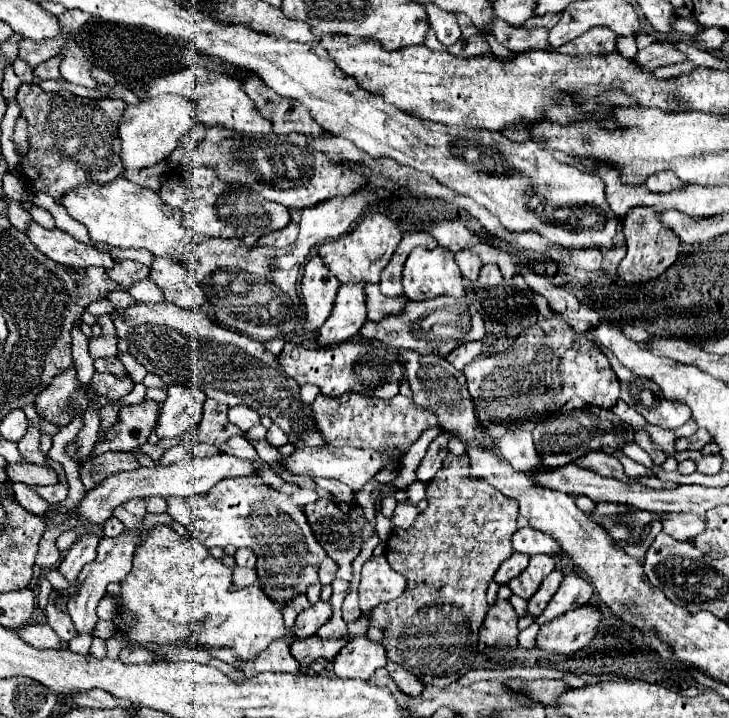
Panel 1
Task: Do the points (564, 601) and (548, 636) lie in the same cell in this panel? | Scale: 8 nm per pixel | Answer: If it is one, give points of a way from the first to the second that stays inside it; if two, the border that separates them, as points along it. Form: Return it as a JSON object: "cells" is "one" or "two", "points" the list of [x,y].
{"cells":"two","points":[[541,625],[548,624],[567,612],[585,607],[588,603],[593,602]]}

